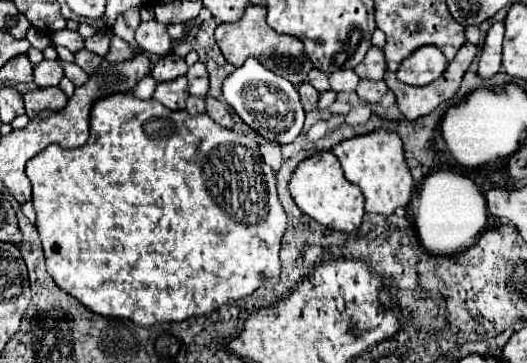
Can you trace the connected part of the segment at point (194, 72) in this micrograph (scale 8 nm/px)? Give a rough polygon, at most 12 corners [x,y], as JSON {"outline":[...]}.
{"outline":[[202,62],[190,66],[190,94],[206,96],[208,72]]}

